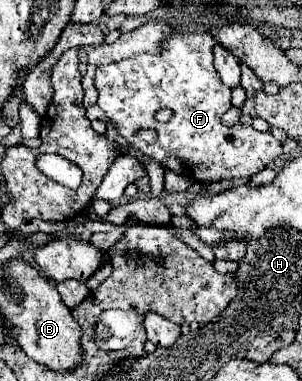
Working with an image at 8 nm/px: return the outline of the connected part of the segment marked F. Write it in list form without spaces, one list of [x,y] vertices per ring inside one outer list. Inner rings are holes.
[[[172,33],[164,45],[162,51],[156,53],[138,53],[130,59],[122,59],[118,63],[102,65],[96,69],[96,89],[100,93],[98,105],[104,109],[108,119],[116,125],[116,131],[136,149],[150,155],[154,161],[158,161],[162,167],[192,177],[202,183],[210,181],[224,181],[224,179],[240,179],[240,177],[252,177],[254,173],[262,171],[264,167],[276,163],[284,153],[280,149],[280,141],[274,139],[270,131],[260,133],[252,125],[240,125],[234,127],[222,125],[222,115],[230,109],[230,89],[222,85],[216,69],[214,69],[214,49],[216,41],[208,33]],[[160,109],[170,109],[174,117],[168,123],[156,121],[156,113]],[[140,129],[152,129],[156,131],[156,141],[150,145],[142,141],[136,133]]]

